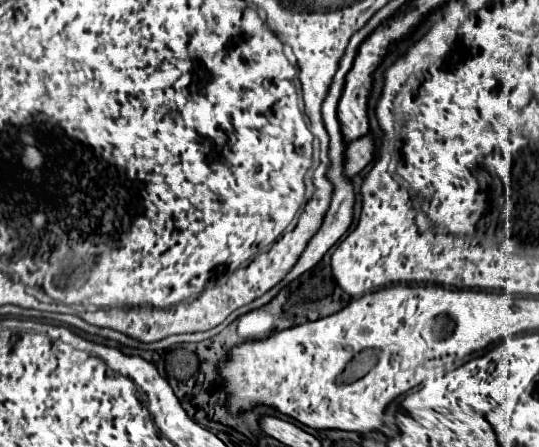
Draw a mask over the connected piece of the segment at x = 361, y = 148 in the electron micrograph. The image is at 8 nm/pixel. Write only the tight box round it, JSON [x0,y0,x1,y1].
[345,135,375,177]

